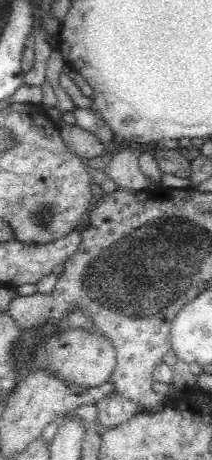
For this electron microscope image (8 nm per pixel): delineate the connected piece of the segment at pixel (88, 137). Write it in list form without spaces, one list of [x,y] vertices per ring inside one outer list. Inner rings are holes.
[[[66,124],[60,126],[61,136],[70,151],[80,157],[92,159],[102,155],[106,148],[103,143],[91,131],[86,131],[76,124]]]

